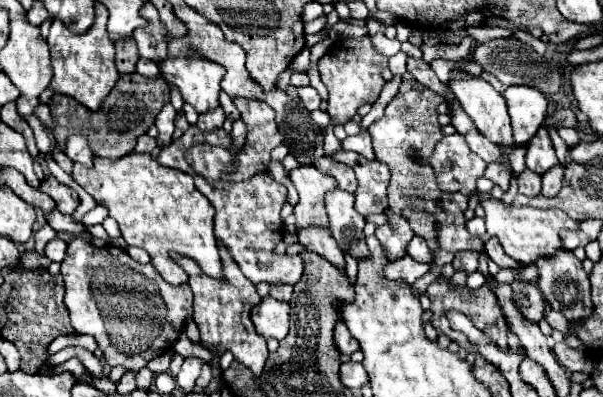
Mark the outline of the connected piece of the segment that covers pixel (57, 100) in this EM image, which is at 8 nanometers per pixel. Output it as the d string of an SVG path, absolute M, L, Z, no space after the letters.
M125 74L117 80L117 86L109 92L109 96L103 100L103 106L99 112L91 112L83 108L73 98L67 98L63 94L53 94L51 98L51 112L55 122L55 140L63 148L65 138L69 134L81 134L89 140L89 146L95 156L103 158L121 158L135 148L137 136L145 134L149 130L149 124L153 126L155 116L159 114L161 106L169 102L169 86L163 78L145 78L135 74Z

